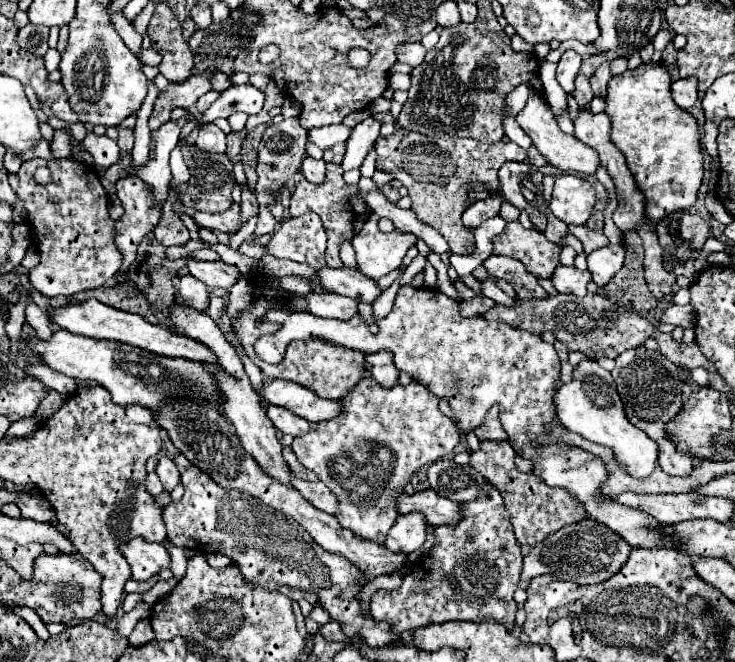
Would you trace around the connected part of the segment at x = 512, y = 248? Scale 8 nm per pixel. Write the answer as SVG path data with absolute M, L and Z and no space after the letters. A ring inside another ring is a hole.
M509 222L507 228L493 240L495 254L517 258L537 278L551 278L559 264L561 246L549 242L543 232L525 230L519 222Z

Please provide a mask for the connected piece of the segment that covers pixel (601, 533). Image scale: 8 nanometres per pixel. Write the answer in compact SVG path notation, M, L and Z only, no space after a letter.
M583 520L577 524L569 524L563 530L551 534L547 540L533 546L533 550L523 558L523 572L521 572L521 584L527 586L527 582L541 574L551 574L561 580L573 580L579 584L589 582L605 582L611 578L619 568L627 562L631 552L631 546L619 538L613 530L607 526L595 522L595 520Z

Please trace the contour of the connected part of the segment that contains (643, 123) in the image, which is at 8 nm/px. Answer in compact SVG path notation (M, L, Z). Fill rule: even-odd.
M641 64L635 70L625 70L619 76L613 76L607 86L607 108L605 112L611 118L611 142L627 158L627 166L637 180L639 190L645 196L645 210L651 222L659 222L677 210L687 210L695 204L697 192L703 180L703 154L699 146L697 120L681 110L671 98L671 76L661 64Z

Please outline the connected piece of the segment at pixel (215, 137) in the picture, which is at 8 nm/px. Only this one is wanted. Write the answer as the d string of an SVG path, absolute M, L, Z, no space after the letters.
M203 124L199 128L197 146L199 146L199 150L205 150L205 152L225 154L225 134L223 134L223 130L217 128L215 124Z

